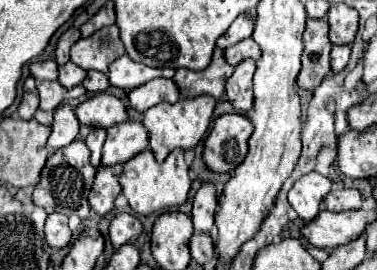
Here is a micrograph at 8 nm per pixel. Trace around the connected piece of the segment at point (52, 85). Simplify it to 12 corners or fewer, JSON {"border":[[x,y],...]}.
{"border":[[41,81],[39,109],[53,111],[65,101],[59,81]]}

